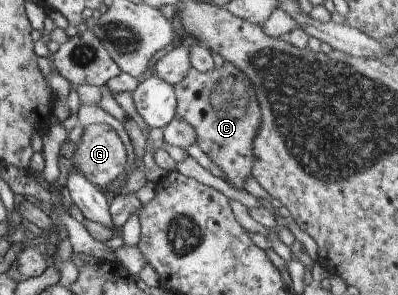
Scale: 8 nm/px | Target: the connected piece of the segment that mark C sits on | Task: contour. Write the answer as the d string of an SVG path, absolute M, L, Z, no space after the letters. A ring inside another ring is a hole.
M224 62L220 68L214 67L210 72L205 73L191 68L186 76L173 87L177 100L174 117L192 125L195 130L195 144L198 148L224 172L231 187L242 188L244 178L251 174L253 138L259 128L261 118L259 104L251 82L238 69Z

